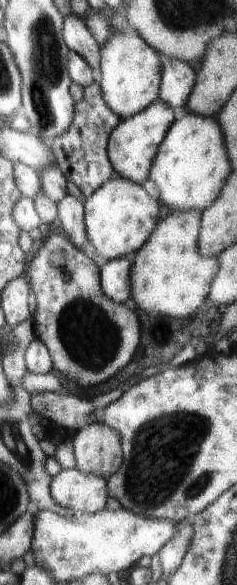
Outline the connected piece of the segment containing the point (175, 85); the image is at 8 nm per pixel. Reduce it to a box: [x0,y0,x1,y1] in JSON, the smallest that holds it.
[159,55,194,108]

